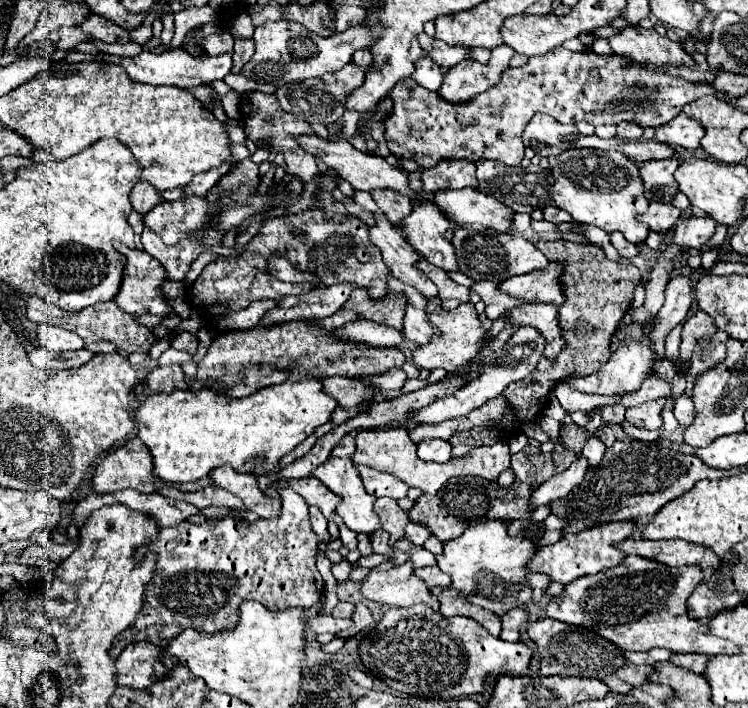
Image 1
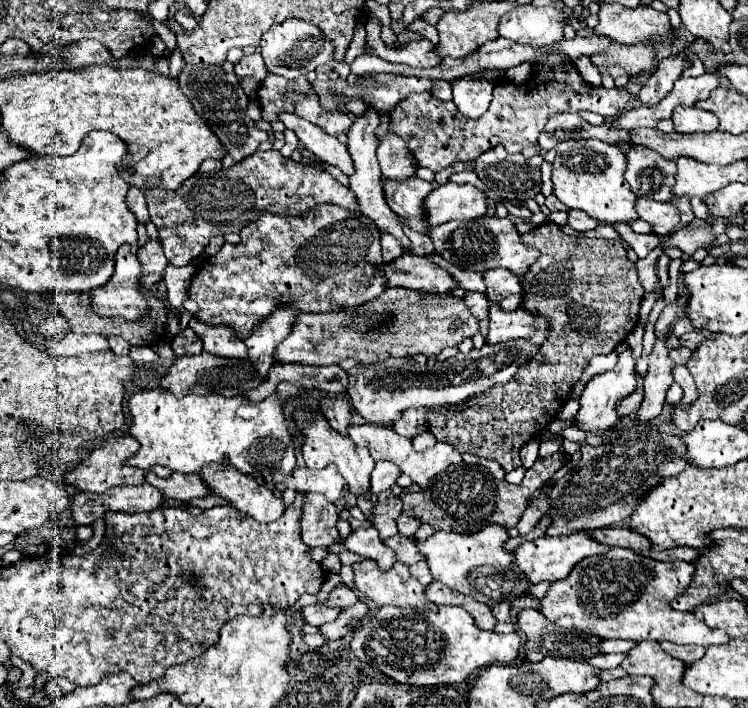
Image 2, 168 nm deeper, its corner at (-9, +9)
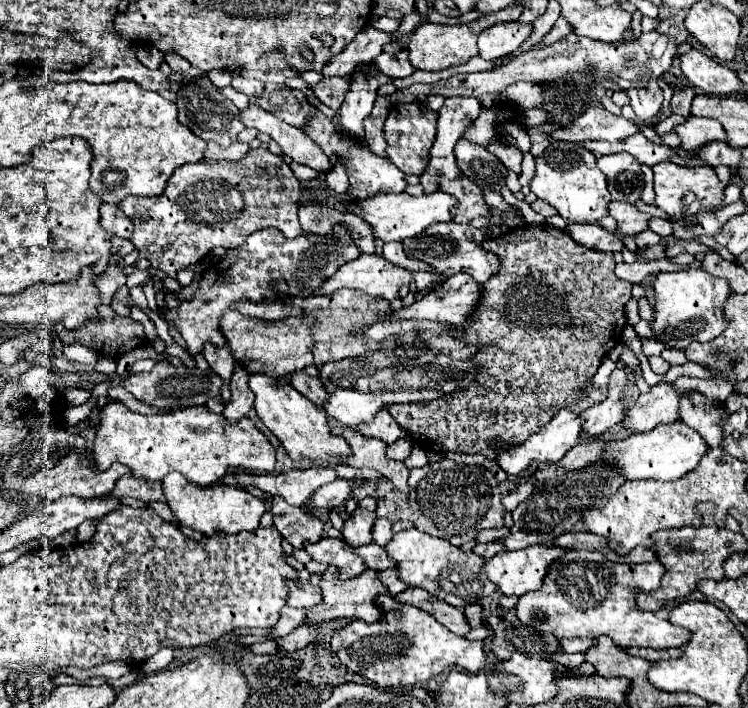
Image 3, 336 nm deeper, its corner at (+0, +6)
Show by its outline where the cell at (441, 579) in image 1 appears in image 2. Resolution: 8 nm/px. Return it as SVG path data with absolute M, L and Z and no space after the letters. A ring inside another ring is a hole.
M419 561L415 565L411 565L411 575L415 575L423 585L429 585L433 581L433 575L429 571L429 565L427 561Z

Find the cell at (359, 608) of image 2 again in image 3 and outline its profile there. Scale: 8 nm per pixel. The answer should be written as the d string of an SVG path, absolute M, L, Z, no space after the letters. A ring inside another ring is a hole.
M314 624L298 626L298 628L296 628L296 630L292 630L288 636L284 636L284 638L278 638L278 640L276 640L278 654L294 652L294 650L302 648L304 644L310 644L310 642L316 638L316 632L318 632L318 626L314 626Z

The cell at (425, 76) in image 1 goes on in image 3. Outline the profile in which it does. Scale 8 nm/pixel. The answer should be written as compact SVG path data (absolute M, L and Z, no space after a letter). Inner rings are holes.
M402 50L400 54L392 56L392 54L386 54L382 52L378 58L374 58L374 64L392 80L396 78L406 78L414 72L414 68L410 66L408 58L406 58L406 50Z

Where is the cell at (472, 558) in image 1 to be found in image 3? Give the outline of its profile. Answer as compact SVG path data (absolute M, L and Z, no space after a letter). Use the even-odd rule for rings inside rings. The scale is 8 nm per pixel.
M416 528L402 530L394 534L394 538L384 546L388 558L396 562L398 578L412 588L422 588L430 592L440 602L446 602L456 608L464 608L466 604L478 602L482 596L490 596L496 592L496 586L482 574L484 560L472 552L460 552L456 546L442 538L434 538Z

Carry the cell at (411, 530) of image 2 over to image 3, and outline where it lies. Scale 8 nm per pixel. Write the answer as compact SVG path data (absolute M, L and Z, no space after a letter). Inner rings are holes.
M378 518L372 528L372 538L378 546L384 546L392 538L392 522L388 518Z

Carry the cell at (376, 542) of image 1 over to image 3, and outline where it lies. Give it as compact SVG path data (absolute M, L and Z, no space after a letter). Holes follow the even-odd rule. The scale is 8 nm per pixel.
M322 538L316 544L306 542L304 550L310 554L312 560L334 566L338 570L340 580L360 576L366 570L362 558L358 558L354 554L354 548L348 546L344 540L338 540L338 538Z

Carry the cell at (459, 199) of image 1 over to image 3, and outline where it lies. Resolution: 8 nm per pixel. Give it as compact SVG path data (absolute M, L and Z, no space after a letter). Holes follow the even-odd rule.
M402 192L402 194L374 194L364 200L352 200L346 204L346 212L366 220L372 226L374 238L380 238L382 242L394 242L394 240L402 242L404 238L420 234L426 226L434 222L450 222L450 206L454 206L454 198L450 198L450 194L434 192L434 194L410 196Z

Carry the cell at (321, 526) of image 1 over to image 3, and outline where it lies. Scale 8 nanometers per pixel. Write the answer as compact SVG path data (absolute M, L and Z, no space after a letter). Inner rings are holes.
M272 498L272 518L274 528L286 538L294 548L302 548L304 542L318 542L322 538L322 522L298 506L286 506L282 498Z

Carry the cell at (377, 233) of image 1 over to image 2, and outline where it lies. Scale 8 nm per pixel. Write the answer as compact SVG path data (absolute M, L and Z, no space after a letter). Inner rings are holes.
M369 109L363 117L357 117L355 123L349 127L347 131L347 147L349 147L349 153L353 157L353 163L355 163L355 175L349 177L349 189L357 195L359 199L359 211L363 215L367 215L369 219L375 221L375 225L393 235L399 245L403 249L409 249L411 247L411 241L407 239L407 235L403 233L403 221L399 219L399 215L395 215L395 211L387 205L385 201L385 191L383 191L383 177L381 177L381 171L379 171L379 163L375 159L375 149L377 149L377 137L375 137L375 127L379 125L379 115L375 109Z

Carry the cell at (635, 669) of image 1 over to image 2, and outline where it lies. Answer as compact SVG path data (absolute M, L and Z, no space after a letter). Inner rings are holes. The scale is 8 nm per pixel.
M595 655L587 661L597 669L613 669L613 667L619 667L625 659L627 659L625 655Z

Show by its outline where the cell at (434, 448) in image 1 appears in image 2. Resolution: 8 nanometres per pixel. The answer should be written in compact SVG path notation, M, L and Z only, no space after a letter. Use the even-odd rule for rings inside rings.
M425 431L423 435L417 435L417 437L413 437L413 447L417 449L417 451L423 451L423 449L429 449L429 447L433 447L437 443L437 439L433 437L433 433L429 433L429 431Z

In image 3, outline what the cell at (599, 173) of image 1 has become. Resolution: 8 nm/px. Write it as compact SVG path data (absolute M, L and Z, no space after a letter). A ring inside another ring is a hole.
M552 142L550 148L540 158L536 158L534 162L536 162L536 174L530 180L530 190L540 200L554 206L558 210L558 214L566 222L596 222L596 220L606 216L606 204L610 202L606 176L598 170L596 156L592 152L588 152L582 144L576 144L576 142Z

